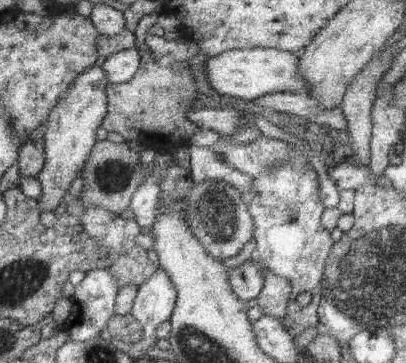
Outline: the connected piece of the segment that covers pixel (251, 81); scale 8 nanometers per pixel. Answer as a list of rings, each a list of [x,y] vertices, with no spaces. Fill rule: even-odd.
[[[232,49],[208,56],[205,71],[209,85],[221,95],[251,101],[268,93],[291,92],[308,95],[308,85],[298,73],[298,57],[280,49]]]

